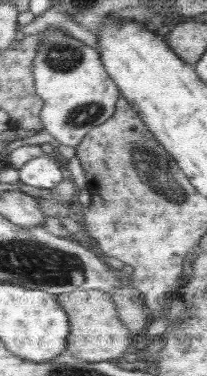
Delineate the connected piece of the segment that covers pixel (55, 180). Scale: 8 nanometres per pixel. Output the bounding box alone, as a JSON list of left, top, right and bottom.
[18,156,66,188]

